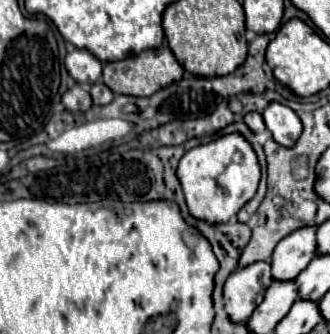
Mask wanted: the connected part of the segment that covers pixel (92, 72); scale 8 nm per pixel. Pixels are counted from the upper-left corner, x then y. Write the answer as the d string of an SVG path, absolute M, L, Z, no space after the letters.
M72 50L66 56L64 64L68 74L82 86L92 86L102 76L102 62L94 58L88 50Z

